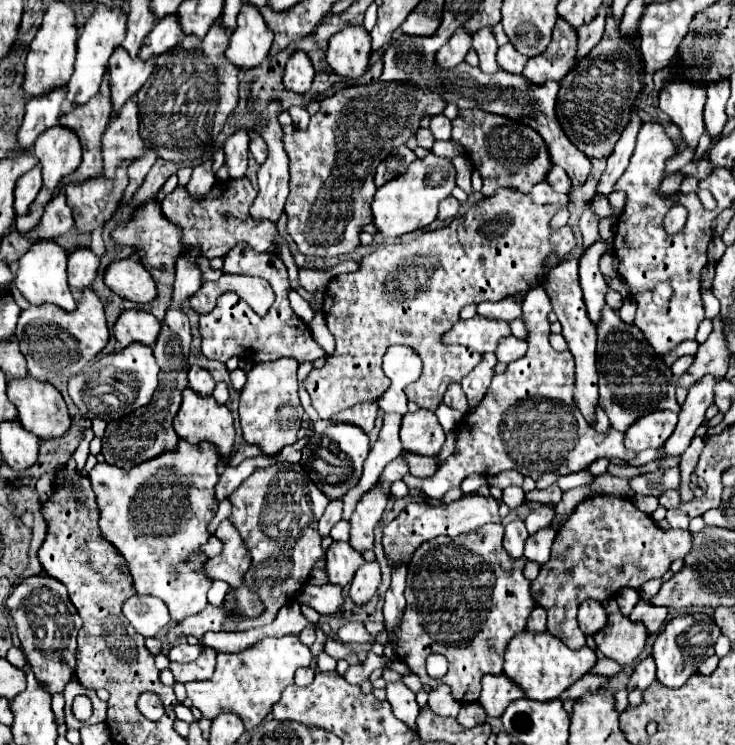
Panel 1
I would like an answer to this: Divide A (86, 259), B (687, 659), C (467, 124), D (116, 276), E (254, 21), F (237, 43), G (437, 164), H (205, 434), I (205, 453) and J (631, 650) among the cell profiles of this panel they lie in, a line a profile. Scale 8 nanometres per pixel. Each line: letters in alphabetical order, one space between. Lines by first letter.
A
B
C
D
E F
G
H
I
J

